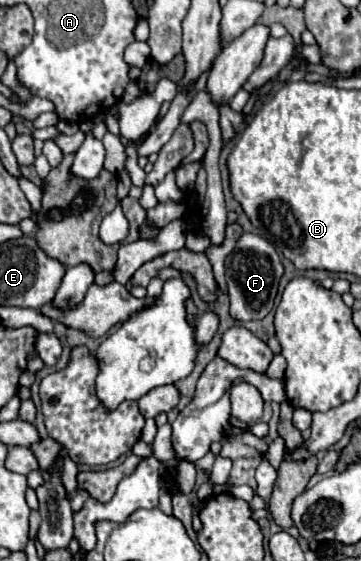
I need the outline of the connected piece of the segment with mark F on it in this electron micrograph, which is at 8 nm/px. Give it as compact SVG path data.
M241 233L241 237L235 243L235 249L225 259L225 281L229 287L231 317L239 321L263 319L273 309L281 275L283 275L283 265L275 247L259 235Z

